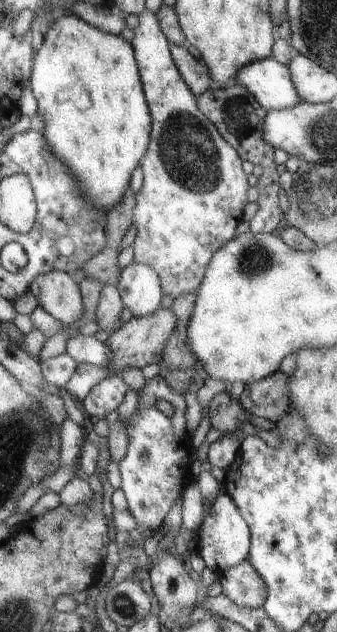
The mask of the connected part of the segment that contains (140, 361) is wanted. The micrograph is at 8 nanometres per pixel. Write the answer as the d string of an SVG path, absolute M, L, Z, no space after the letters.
M163 306L151 315L131 317L115 333L110 334L105 341L113 354L112 361L109 362L107 367L110 371L115 370L117 374L114 375L121 376L123 370L130 367L142 370L147 364L160 364L161 358L164 356L165 346L176 326L177 316L171 309Z

